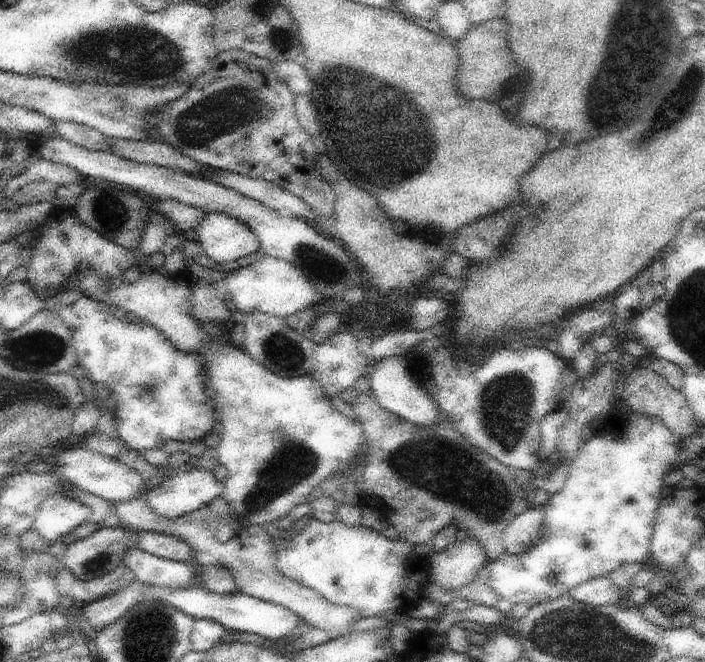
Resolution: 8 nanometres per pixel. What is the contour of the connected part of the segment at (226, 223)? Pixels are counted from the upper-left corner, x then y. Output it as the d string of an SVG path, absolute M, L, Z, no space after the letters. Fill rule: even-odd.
M207 212L195 232L204 252L217 264L244 262L247 256L261 250L256 233L224 212Z

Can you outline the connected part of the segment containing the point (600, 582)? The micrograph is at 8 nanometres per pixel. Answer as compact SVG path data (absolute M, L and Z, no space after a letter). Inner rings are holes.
M594 577L578 584L569 592L576 602L585 605L602 607L619 603L623 592L614 586L610 577Z

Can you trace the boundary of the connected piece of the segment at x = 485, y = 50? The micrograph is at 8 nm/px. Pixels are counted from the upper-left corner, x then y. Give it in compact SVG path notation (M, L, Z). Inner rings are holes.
M493 18L474 25L466 36L455 44L460 51L460 70L456 82L465 99L496 102L502 110L516 108L530 88L530 70L524 70L509 49L509 24L505 18Z

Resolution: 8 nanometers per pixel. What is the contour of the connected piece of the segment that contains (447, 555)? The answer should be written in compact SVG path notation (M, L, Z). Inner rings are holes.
M466 534L464 540L456 540L446 550L426 557L432 569L432 581L448 591L472 584L478 572L489 564L486 552L472 534Z

